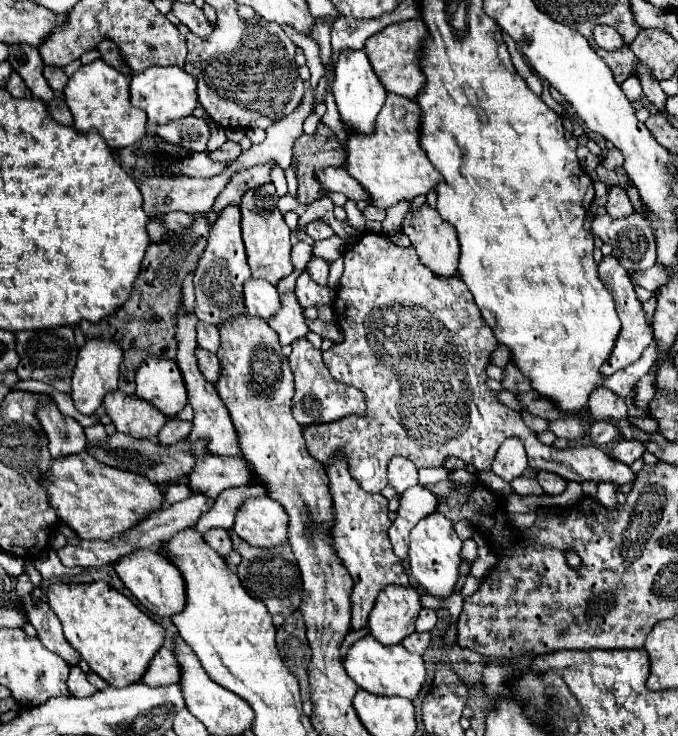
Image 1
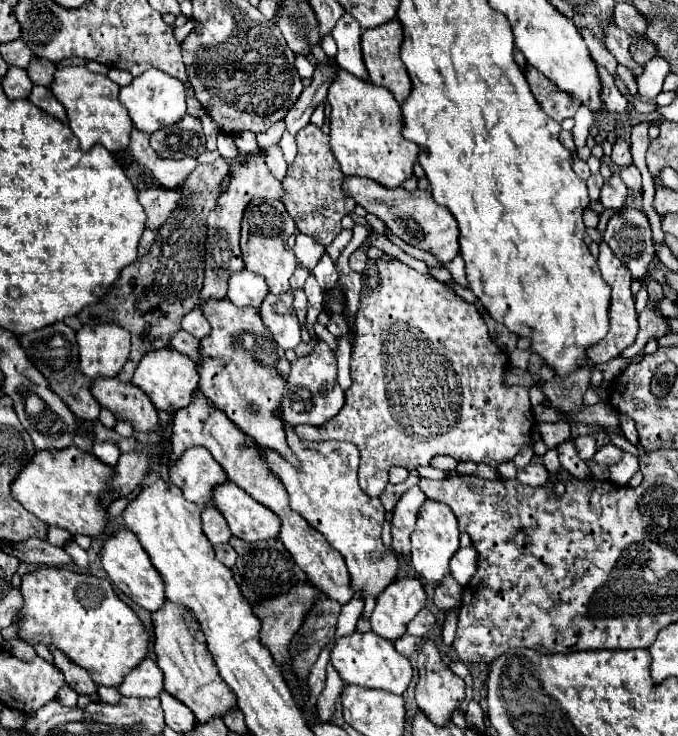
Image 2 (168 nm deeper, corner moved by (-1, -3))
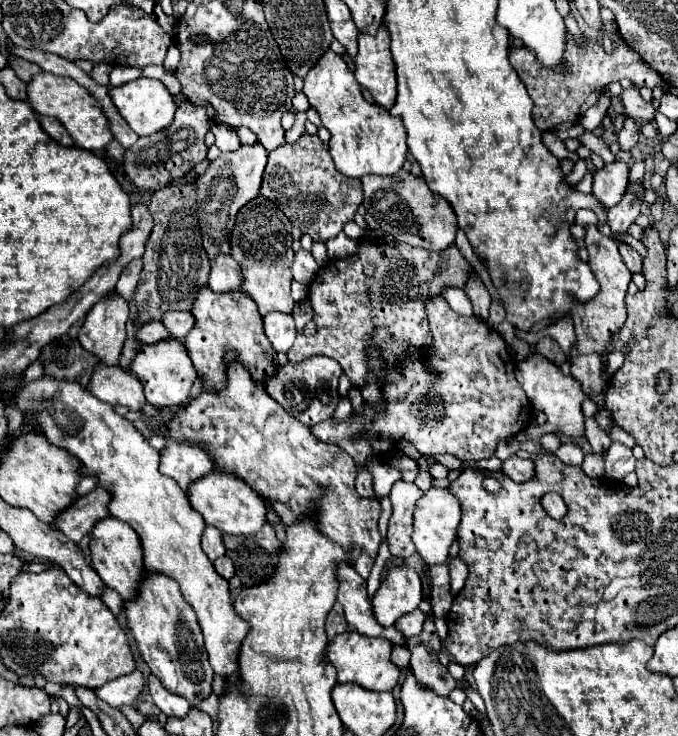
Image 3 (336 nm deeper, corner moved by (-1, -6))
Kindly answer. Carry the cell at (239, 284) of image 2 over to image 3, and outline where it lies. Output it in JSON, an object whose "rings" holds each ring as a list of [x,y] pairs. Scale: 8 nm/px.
{"rings":[[[218,254],[210,264],[208,286],[216,292],[240,288],[240,266],[236,266],[236,262],[228,254]]]}

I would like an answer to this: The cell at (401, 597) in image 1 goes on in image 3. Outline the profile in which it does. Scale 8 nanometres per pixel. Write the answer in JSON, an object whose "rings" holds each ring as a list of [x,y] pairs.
{"rings":[[[408,564],[388,568],[372,598],[376,620],[382,626],[394,626],[396,620],[422,602],[422,580]]]}

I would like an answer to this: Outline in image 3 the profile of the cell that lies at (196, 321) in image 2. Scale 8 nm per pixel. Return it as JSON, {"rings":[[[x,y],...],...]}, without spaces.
{"rings":[[[168,310],[162,320],[160,320],[166,330],[174,336],[174,338],[184,338],[188,334],[188,330],[192,330],[192,314],[190,312],[180,312],[180,310]]]}

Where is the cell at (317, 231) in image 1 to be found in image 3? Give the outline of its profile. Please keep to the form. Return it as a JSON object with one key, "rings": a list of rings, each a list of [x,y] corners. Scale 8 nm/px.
{"rings":[[[302,134],[298,142],[284,144],[268,154],[260,194],[276,202],[294,226],[322,242],[342,232],[344,224],[354,218],[364,198],[362,182],[340,174],[328,154],[328,144],[310,134]]]}

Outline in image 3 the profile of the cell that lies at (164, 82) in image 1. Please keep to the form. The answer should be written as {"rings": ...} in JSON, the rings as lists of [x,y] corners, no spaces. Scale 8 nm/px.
{"rings":[[[144,76],[138,80],[126,82],[122,86],[110,88],[110,98],[112,98],[114,106],[118,108],[120,116],[138,136],[150,136],[154,132],[164,130],[166,126],[170,126],[170,122],[176,114],[176,102],[172,100],[172,94],[166,90],[166,86],[160,80],[152,80],[152,78],[144,78]]]}

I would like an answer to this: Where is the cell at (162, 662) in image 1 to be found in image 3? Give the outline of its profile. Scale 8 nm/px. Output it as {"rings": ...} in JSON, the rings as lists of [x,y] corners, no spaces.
{"rings":[[[134,670],[128,676],[120,676],[116,680],[106,682],[104,686],[96,688],[94,694],[108,706],[122,708],[126,704],[134,704],[142,694],[142,690],[144,690],[144,676],[138,670]]]}

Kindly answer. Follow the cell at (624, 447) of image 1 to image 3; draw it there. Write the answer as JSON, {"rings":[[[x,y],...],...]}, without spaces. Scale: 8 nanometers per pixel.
{"rings":[[[588,454],[582,462],[582,470],[590,478],[604,476],[604,454]]]}

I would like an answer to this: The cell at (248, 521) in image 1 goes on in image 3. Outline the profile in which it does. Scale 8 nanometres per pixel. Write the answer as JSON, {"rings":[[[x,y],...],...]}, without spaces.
{"rings":[[[216,470],[192,482],[186,490],[186,496],[190,506],[198,514],[202,514],[206,524],[218,528],[224,534],[256,534],[256,530],[260,530],[260,526],[266,522],[264,500],[240,480],[230,478],[226,474],[216,474]]]}

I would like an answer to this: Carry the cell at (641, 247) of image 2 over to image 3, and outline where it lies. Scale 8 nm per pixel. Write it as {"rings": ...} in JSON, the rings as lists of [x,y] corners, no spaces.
{"rings":[[[642,182],[628,184],[622,200],[608,210],[608,224],[610,224],[612,232],[626,232],[628,226],[638,218],[640,206],[644,200],[644,190],[646,188]]]}

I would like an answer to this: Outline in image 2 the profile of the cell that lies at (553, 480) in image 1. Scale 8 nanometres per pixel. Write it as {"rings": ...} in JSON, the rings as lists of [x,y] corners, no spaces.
{"rings":[[[530,463],[518,471],[518,481],[532,487],[542,487],[544,483],[550,483],[550,475],[542,463]]]}

